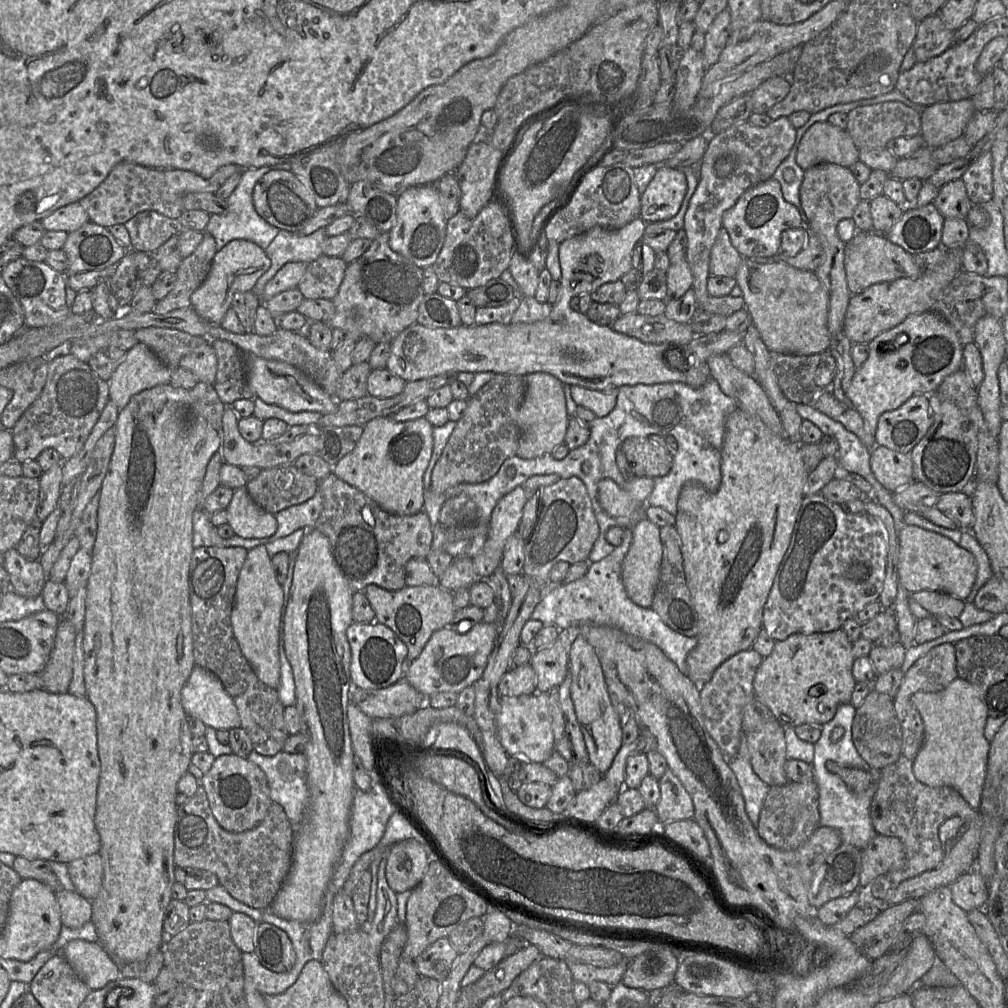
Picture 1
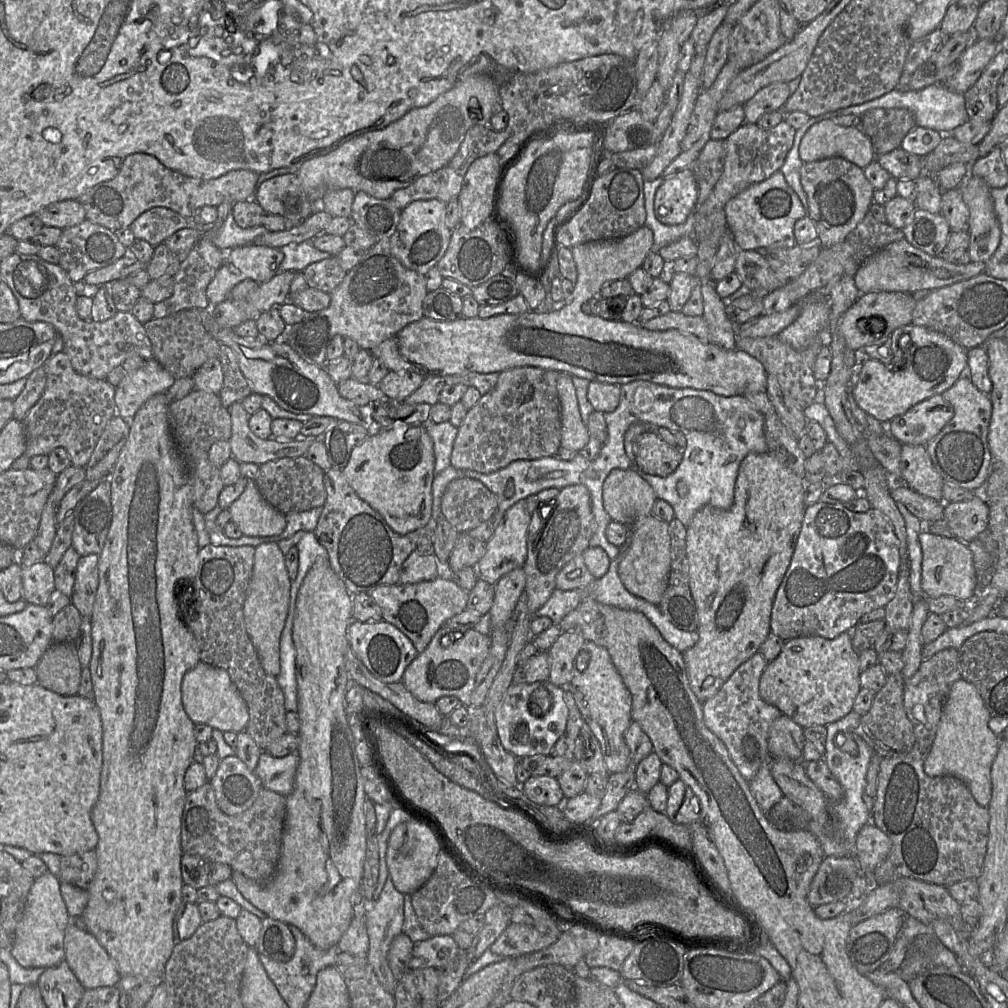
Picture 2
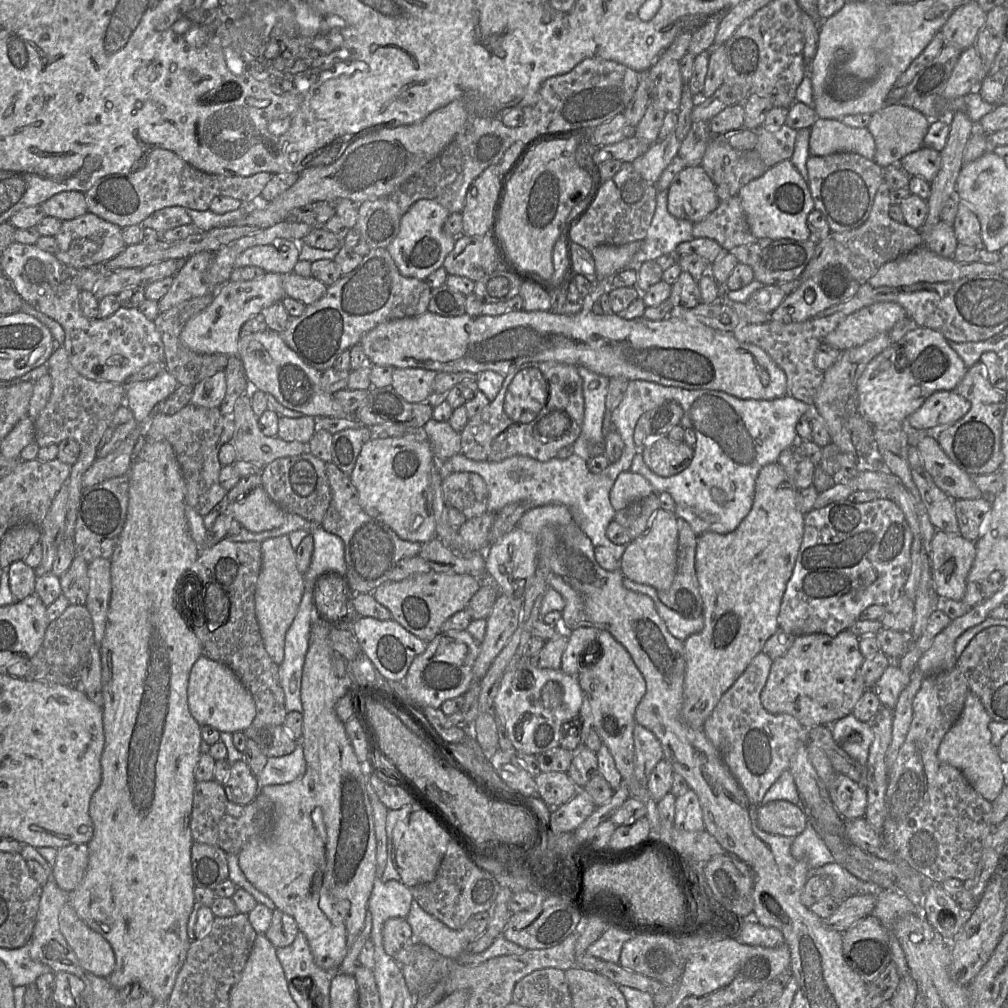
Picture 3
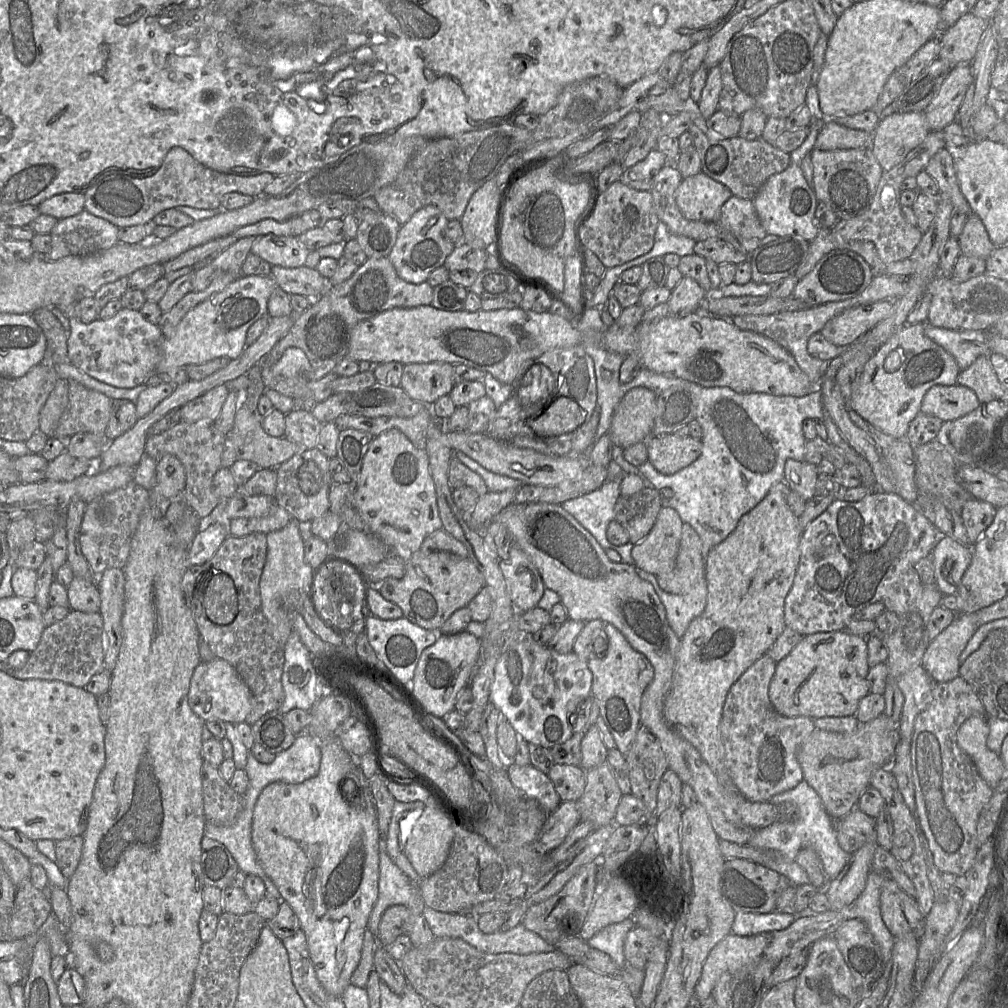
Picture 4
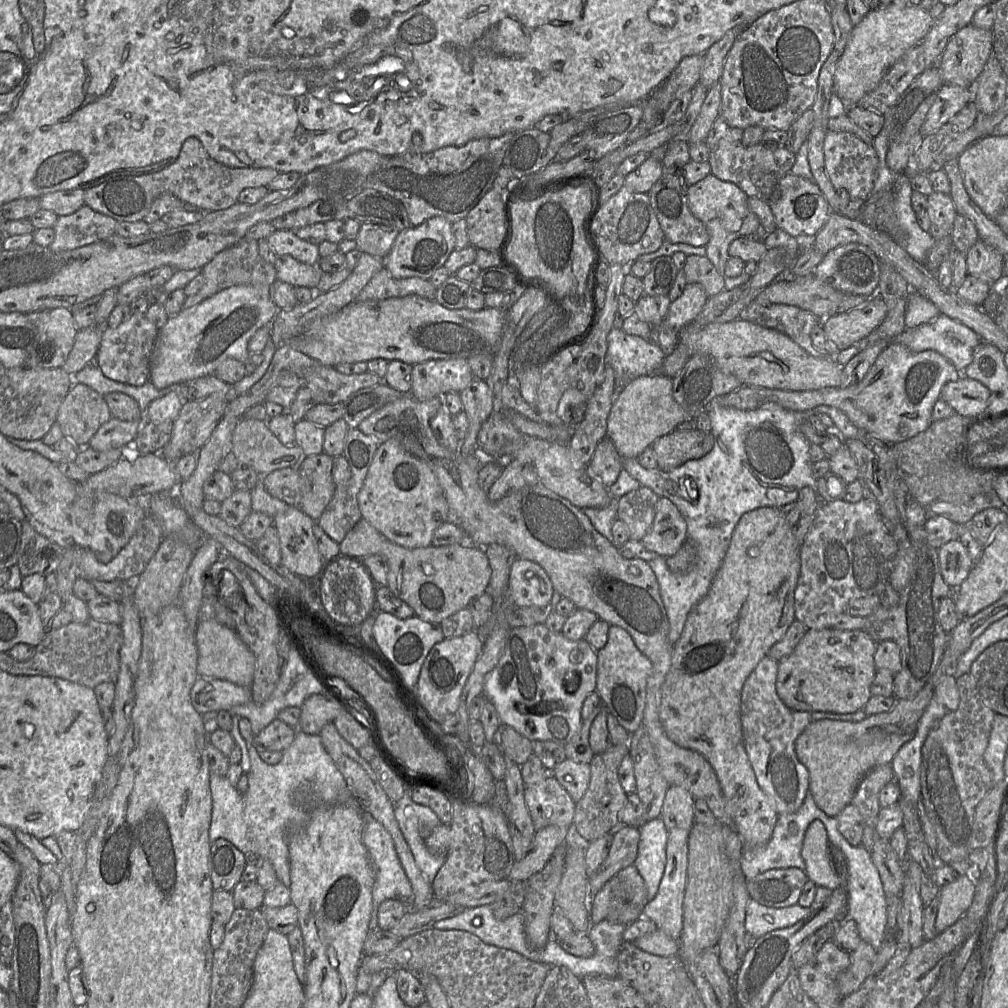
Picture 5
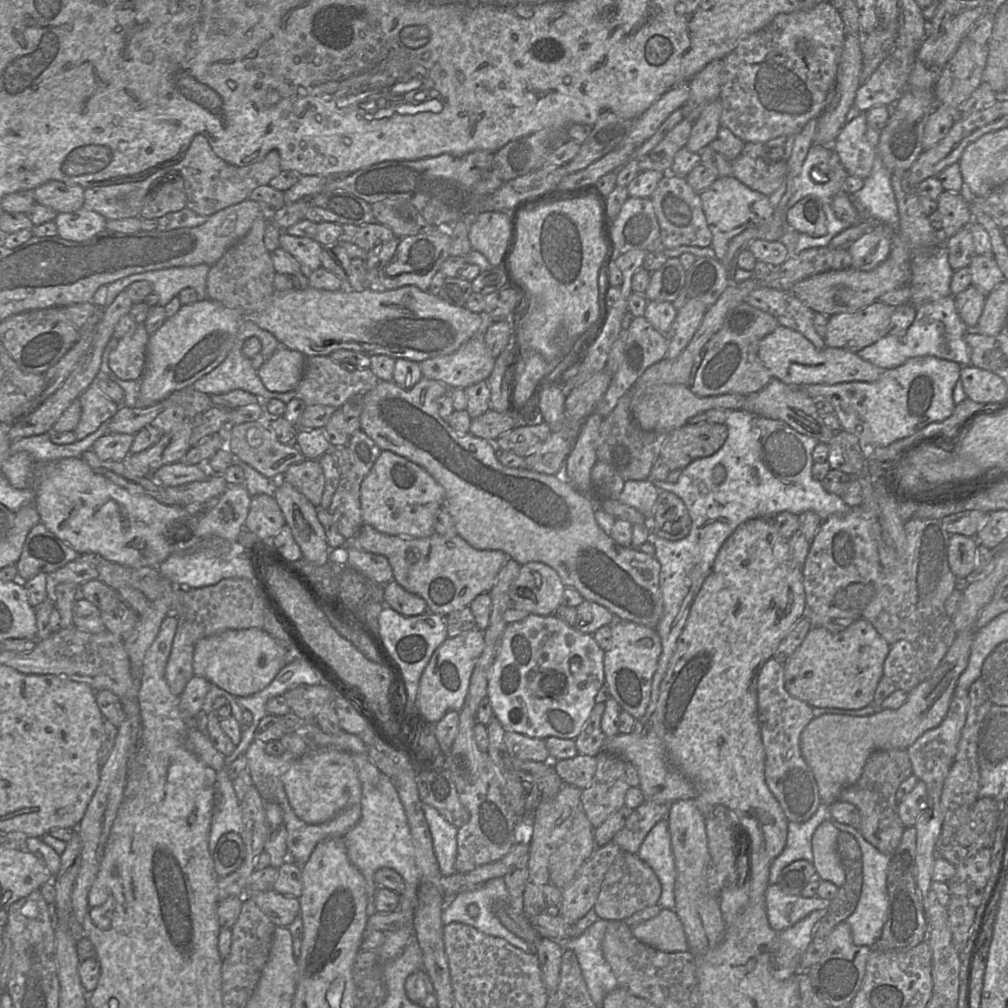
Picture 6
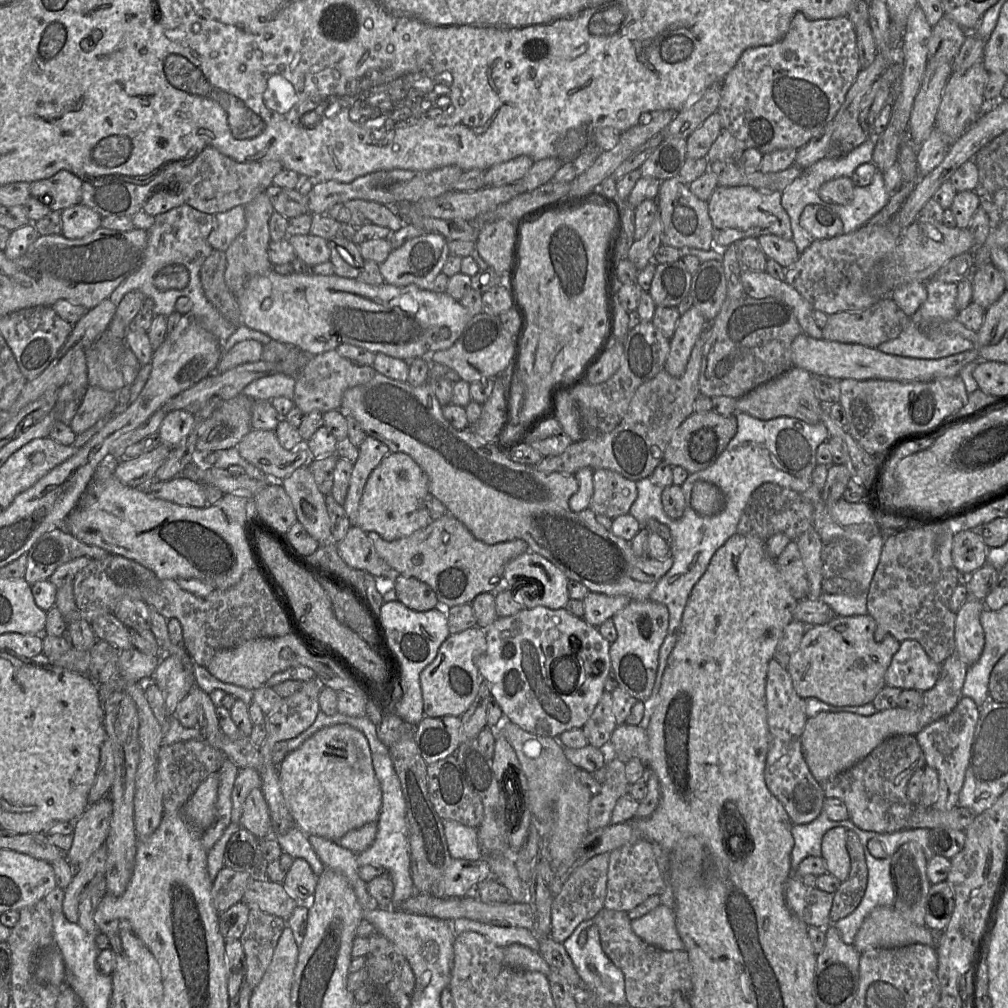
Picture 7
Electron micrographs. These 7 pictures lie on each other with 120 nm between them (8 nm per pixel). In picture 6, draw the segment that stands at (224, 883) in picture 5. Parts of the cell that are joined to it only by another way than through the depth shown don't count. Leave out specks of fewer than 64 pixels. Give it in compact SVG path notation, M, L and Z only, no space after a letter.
M230 832L222 835L212 857L219 878L226 877L237 870L246 857L246 847L241 834Z

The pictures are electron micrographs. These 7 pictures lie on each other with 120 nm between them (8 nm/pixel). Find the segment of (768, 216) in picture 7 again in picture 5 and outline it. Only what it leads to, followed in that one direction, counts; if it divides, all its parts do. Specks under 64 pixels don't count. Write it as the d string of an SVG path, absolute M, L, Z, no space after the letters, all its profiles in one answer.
M712 174L688 186L686 195L691 213L705 225L709 234L705 256L719 273L724 274L725 265L730 258L730 244L738 238L754 237L760 232L760 221L748 208L749 197L735 184L720 180Z

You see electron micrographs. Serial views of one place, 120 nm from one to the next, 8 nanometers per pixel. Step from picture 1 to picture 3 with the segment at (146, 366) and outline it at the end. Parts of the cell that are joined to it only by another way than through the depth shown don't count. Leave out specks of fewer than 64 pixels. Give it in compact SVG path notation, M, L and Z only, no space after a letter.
M164 370L153 379L124 383L124 385L124 403L132 411L136 422L140 425L147 424L154 414L155 406L164 402L179 384L171 374Z

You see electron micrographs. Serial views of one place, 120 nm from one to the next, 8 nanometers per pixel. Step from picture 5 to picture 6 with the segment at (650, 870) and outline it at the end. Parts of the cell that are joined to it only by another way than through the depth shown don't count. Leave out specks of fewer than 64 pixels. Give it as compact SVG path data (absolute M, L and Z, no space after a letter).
M666 818L648 832L637 855L652 868L661 883L657 904L661 909L674 909L676 867Z

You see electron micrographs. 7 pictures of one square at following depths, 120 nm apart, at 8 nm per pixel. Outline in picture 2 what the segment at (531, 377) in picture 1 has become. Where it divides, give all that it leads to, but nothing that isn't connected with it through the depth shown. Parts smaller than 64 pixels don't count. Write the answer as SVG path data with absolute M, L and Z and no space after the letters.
M560 373L557 391L561 407L561 447L579 452L587 445L590 434L581 417L571 375Z

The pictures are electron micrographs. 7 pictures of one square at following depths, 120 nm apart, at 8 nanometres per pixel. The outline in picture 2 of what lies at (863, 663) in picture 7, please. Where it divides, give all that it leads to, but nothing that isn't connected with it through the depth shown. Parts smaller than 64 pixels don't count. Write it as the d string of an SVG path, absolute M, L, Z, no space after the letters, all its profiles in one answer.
M843 632L833 639L818 635L801 636L785 641L778 657L768 662L760 678L759 693L767 704L775 706L803 728L827 726L853 710L855 699L862 688L860 674L859 653L852 646L851 632Z

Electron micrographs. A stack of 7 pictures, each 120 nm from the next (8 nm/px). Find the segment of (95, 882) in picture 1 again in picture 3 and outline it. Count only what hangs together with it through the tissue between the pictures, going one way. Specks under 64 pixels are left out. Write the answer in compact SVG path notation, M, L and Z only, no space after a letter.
M70 844L57 849L53 877L58 886L66 893L77 888L88 866L89 848L84 844Z

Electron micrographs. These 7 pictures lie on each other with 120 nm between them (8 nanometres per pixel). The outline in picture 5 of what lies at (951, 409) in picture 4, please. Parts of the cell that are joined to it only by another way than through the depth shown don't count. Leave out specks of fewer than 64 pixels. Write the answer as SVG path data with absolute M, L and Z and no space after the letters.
M961 374L958 380L942 387L939 399L949 404L955 413L971 418L985 412L989 396L990 391L982 383Z

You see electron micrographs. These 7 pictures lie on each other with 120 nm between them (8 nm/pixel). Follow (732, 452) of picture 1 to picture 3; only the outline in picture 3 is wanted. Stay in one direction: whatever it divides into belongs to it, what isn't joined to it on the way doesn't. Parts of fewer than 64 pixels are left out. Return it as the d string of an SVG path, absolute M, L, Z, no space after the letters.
M770 463L765 465L759 471L755 483L755 493L753 505L750 512L732 532L727 534L719 534L715 532L706 532L698 536L696 554L695 554L695 570L699 584L699 592L702 599L704 625L700 632L690 635L683 642L685 651L686 671L684 680L683 706L681 716L683 720L690 726L701 727L712 714L715 706L719 702L722 695L732 686L732 684L743 674L748 665L756 655L762 652L766 641L779 629L778 615L782 598L787 583L792 575L797 554L802 542L804 533L805 515L799 508L799 489L797 489L790 481L784 469L778 463Z

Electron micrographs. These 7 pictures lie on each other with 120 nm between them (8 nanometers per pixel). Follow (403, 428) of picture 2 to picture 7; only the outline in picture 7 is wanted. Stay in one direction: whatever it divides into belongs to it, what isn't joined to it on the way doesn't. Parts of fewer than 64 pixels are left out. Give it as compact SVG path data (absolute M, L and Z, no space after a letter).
M389 452L371 472L358 508L357 526L374 531L384 540L393 541L426 527L431 520L427 508L429 479L420 466L407 454Z

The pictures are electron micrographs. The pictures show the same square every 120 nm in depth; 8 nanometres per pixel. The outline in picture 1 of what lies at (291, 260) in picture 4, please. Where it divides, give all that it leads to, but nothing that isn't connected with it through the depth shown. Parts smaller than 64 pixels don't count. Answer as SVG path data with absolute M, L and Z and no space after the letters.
M245 239L230 241L216 252L205 281L191 295L191 307L205 321L220 325L231 307L234 294L252 291L258 279L270 265L271 260L265 250L254 242Z

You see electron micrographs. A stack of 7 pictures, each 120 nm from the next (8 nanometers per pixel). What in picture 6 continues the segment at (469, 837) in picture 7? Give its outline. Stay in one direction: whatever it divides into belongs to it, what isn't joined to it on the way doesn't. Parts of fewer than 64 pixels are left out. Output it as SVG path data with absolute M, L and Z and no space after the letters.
M425 803L422 807L432 836L439 870L442 876L450 876L456 873L455 860L459 828L450 824L436 808Z

